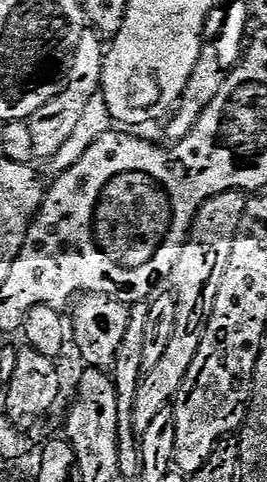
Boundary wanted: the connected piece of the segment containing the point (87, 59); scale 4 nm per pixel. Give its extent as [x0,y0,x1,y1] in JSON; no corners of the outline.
[28,28,106,160]

